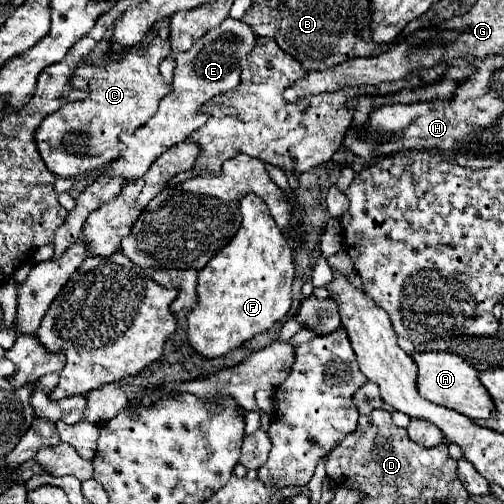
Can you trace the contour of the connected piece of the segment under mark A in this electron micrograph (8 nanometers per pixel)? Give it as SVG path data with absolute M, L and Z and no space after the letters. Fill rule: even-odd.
M422 351L422 353L412 353L414 363L418 365L418 377L416 377L416 385L418 391L424 399L454 409L470 419L488 419L492 415L496 415L494 403L490 399L490 393L484 389L484 385L478 379L478 371L466 363L464 359L460 359L454 353L448 351Z

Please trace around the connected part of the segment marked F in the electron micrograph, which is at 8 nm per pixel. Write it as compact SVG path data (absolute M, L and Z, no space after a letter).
M246 195L240 201L242 225L236 237L212 261L198 271L196 311L188 313L186 339L202 357L224 357L244 341L268 331L290 309L290 287L294 281L292 249L276 227L262 199Z

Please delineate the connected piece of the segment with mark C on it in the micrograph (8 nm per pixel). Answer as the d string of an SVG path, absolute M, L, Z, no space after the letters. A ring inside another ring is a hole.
M158 35L150 45L138 47L128 55L104 61L98 67L78 67L68 81L68 89L86 89L88 97L78 103L66 103L48 115L36 129L34 141L46 167L60 177L88 175L104 169L120 153L118 135L122 131L136 131L152 113L160 97L170 93L170 85L162 81L158 65L168 55L168 37Z

